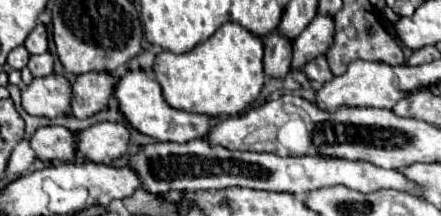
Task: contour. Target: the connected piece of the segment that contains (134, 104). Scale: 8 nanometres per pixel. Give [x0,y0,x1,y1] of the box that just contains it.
[114,70,212,142]

